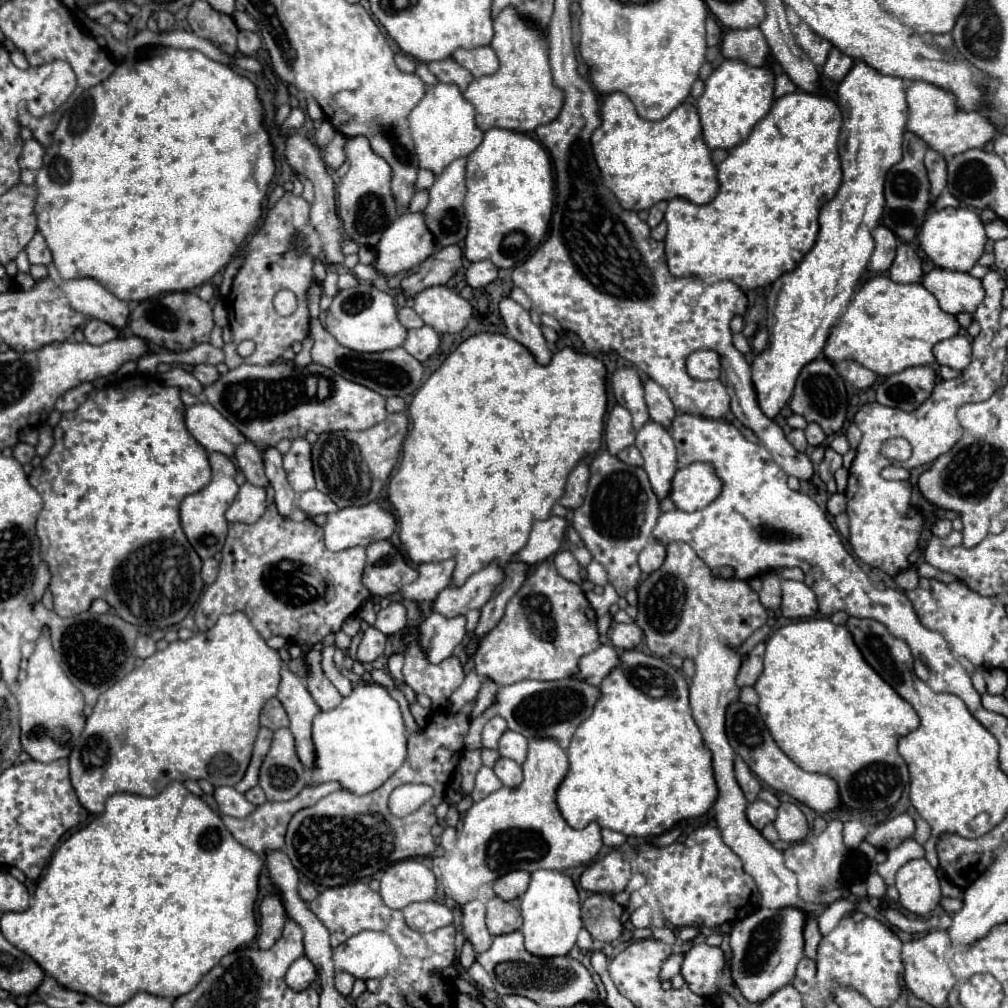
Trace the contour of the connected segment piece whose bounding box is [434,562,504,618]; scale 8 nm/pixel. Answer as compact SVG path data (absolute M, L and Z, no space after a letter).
M490 562L486 568L472 574L466 584L444 588L434 600L434 610L446 614L446 618L466 614L468 610L480 610L502 580L504 568L498 562Z

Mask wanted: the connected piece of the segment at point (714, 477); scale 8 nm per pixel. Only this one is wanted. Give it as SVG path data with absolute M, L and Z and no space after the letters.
M694 462L676 472L670 498L684 512L694 512L708 506L722 492L722 480L708 462Z

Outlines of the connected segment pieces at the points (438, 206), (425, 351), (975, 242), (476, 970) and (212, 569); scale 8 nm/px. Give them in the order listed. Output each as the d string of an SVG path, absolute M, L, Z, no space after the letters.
M466 158L454 160L432 184L430 188L430 202L428 208L424 210L426 216L426 226L432 230L438 248L450 246L450 244L460 244L466 234L468 234L468 220L464 214L464 196L466 196Z
M422 326L418 330L408 330L404 350L410 352L416 360L428 360L440 346L440 334L432 326Z
M942 208L930 212L917 238L921 249L936 267L958 270L958 272L972 270L972 266L980 260L984 252L984 244L988 240L984 232L984 222L973 208Z
M474 962L474 964L468 968L468 974L470 974L470 978L472 978L478 986L482 986L482 988L492 988L492 980L490 980L488 972L486 972L478 962Z
M214 558L204 560L204 564L202 564L202 580L204 580L204 584L212 584L216 580L216 576L218 576L218 562Z

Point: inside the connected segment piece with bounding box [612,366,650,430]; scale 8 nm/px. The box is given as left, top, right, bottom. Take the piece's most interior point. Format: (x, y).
(628, 388)

